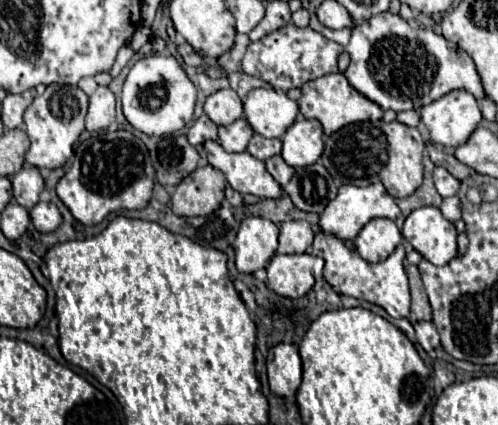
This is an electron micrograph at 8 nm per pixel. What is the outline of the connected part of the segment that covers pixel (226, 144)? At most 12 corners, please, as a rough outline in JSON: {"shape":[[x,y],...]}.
{"shape":[[242,116],[218,128],[218,144],[226,152],[244,152],[252,126]]}

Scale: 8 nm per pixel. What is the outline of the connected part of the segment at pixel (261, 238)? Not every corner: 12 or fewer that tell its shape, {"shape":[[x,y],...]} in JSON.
{"shape":[[246,218],[234,240],[236,268],[252,274],[278,248],[278,226]]}

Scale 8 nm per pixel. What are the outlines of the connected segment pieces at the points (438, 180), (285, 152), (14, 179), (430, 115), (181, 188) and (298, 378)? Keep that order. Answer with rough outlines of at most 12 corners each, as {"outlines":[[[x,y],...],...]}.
{"outlines":[[[434,168],[434,184],[442,198],[456,196],[460,180],[446,168]],[[296,120],[282,138],[294,168],[314,164],[324,150],[318,120]],[[24,164],[10,176],[14,198],[32,210],[44,190],[36,166]],[[466,90],[420,108],[430,142],[462,146],[482,120]],[[196,168],[172,194],[178,216],[208,216],[224,200],[220,170]],[[294,344],[266,356],[268,384],[280,398],[294,396],[302,362]]]}

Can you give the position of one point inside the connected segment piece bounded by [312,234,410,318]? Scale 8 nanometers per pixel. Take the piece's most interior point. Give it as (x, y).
(385, 284)

